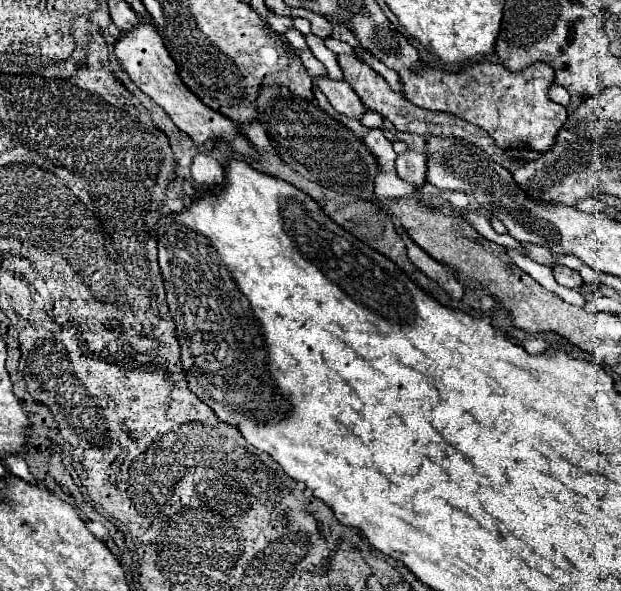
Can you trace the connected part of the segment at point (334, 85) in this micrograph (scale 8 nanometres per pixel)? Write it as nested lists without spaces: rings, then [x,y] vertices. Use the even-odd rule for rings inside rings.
[[[325,74],[315,78],[315,86],[327,96],[331,106],[339,114],[347,118],[361,118],[361,114],[365,112],[365,106],[361,104],[359,96],[353,92],[353,88],[345,80],[333,80]]]

